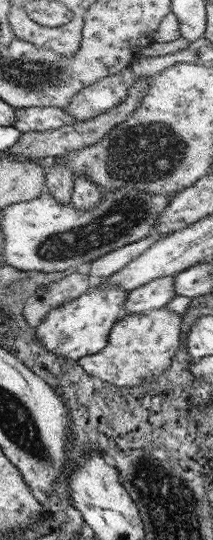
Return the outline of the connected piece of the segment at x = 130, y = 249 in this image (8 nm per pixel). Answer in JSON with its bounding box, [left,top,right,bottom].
[90,235,163,279]

